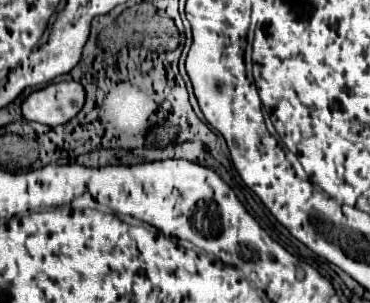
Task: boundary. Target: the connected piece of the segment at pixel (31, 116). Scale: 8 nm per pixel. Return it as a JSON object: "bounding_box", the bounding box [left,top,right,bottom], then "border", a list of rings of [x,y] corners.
{"bounding_box":[22,81,84,125],"border":[[[76,81],[52,83],[44,89],[32,91],[22,101],[22,117],[44,125],[62,125],[76,117],[84,105],[84,89]]]}

